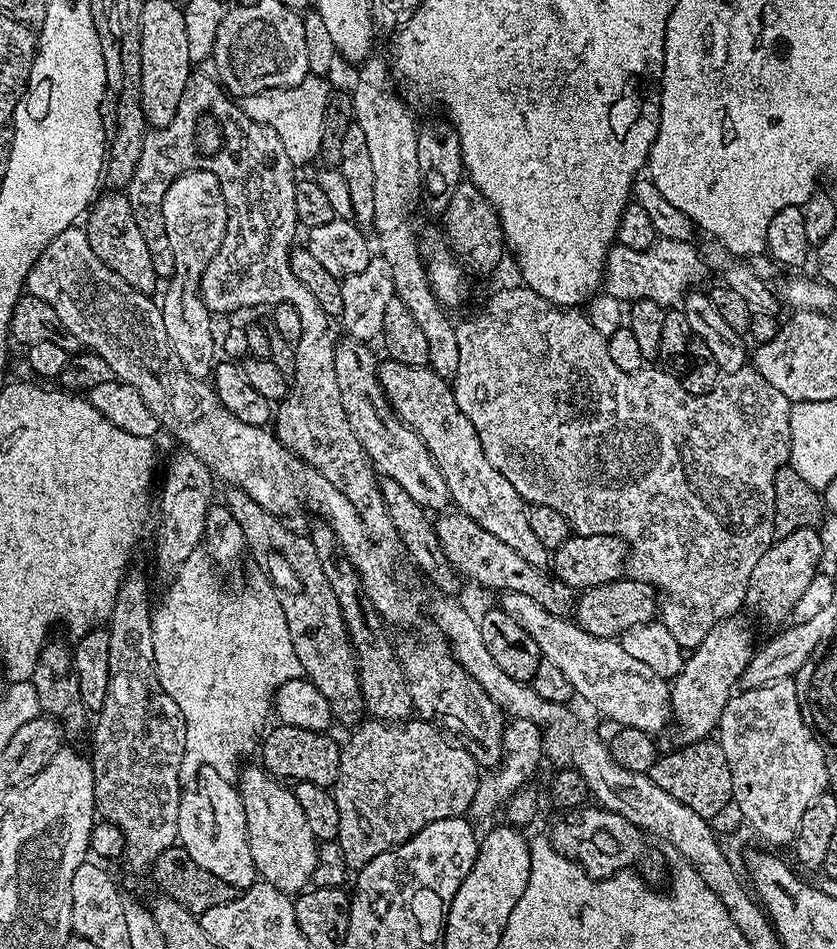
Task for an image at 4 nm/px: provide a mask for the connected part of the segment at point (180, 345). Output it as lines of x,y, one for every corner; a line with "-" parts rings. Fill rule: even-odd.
199,170
183,172
174,182
170,182
166,198
162,198
162,218
174,258
173,272
167,281
168,289
160,304
162,319
166,324
170,346
180,357
183,366
192,377
205,380
213,373
216,364
214,354
218,348
217,345
215,348
212,336
214,316
200,296
200,280
206,266
210,266
214,254
218,254
222,246
228,221
226,198
218,178

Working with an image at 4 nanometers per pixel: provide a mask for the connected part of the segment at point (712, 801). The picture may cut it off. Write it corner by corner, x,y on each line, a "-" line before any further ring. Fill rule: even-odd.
715,739
695,740
693,744
673,747
673,752
657,755
650,773
652,780
678,798
690,810
705,818
713,818
724,807
732,804
732,779
730,766
726,762
726,754
722,754
722,746

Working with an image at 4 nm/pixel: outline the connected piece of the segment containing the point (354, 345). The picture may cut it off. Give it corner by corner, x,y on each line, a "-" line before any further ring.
351,338
345,341
345,344
344,341
337,343
332,373
338,378
342,410
346,410
346,418
368,459
387,479
398,482
398,486
402,486
402,490
406,490
406,494
410,494
410,498
414,498
414,502
421,504
424,509
447,509
452,495
446,478
442,478
442,470
438,470
436,459
412,425
404,423
385,399
384,388
380,384
378,356
368,349
367,343

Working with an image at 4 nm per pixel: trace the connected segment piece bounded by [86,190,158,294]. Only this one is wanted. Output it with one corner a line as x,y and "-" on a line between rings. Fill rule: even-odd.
108,190
105,193
105,196
104,193
97,195
86,213
90,247
114,274
120,276
134,290
147,294
155,293
158,277
153,262
150,262
150,252
141,231
138,230
127,195
120,190

